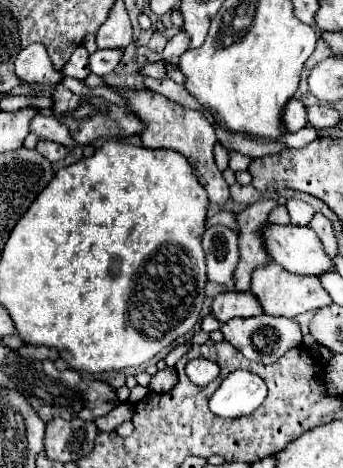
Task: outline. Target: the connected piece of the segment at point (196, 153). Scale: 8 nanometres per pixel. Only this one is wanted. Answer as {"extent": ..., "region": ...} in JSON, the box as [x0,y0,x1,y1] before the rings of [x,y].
{"extent":[84,73,230,205],"region":[[[90,73],[84,79],[84,85],[90,87],[90,89],[96,89],[96,87],[110,87],[110,89],[114,89],[124,99],[126,107],[130,107],[130,111],[142,121],[142,125],[144,125],[144,129],[140,131],[142,145],[144,147],[150,147],[150,149],[166,147],[166,149],[180,151],[190,161],[190,165],[192,165],[198,181],[202,183],[202,187],[208,193],[210,203],[224,205],[230,199],[230,189],[228,189],[222,173],[218,171],[218,167],[214,163],[214,145],[216,145],[218,137],[216,137],[216,131],[214,131],[214,125],[204,117],[202,111],[196,111],[196,109],[184,107],[180,103],[174,103],[174,101],[166,99],[164,95],[158,95],[158,93],[154,93],[150,89],[112,87],[102,77],[98,77],[94,73]]]}

